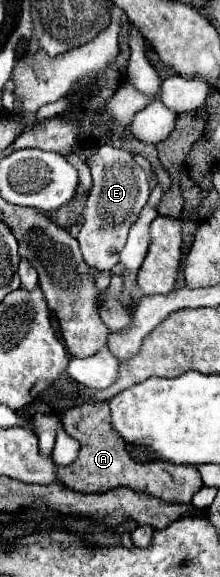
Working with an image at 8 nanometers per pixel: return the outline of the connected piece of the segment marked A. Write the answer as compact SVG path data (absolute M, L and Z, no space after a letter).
M107 401L101 403L83 403L63 413L63 427L65 431L81 443L79 459L73 465L59 467L61 481L81 493L103 493L115 487L133 487L135 491L149 493L159 497L161 501L181 501L191 503L193 495L203 487L201 475L195 467L189 465L169 465L165 461L151 461L151 463L137 463L125 451L125 445L117 433L113 433L109 425L109 405Z

